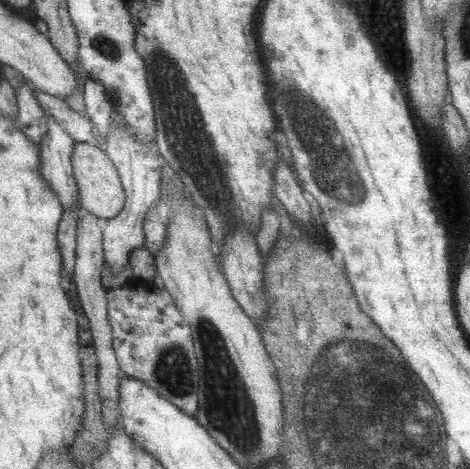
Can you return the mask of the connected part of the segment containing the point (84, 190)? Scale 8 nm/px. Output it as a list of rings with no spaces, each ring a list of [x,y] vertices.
[[[77,141],[73,154],[73,163],[79,187],[81,188],[81,202],[83,202],[85,211],[94,214],[102,221],[118,216],[126,206],[126,190],[118,168],[111,161],[111,157],[104,147],[100,147],[96,143]]]

